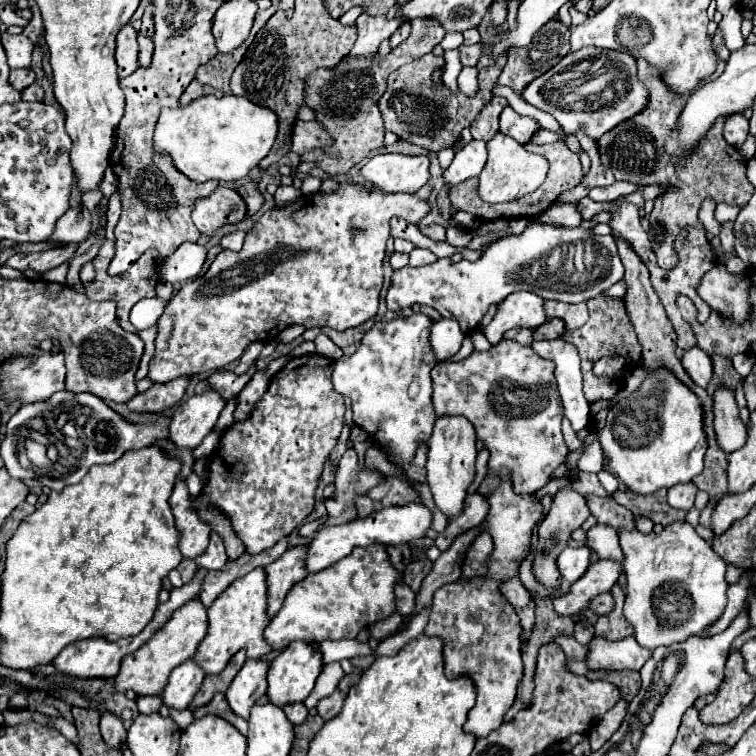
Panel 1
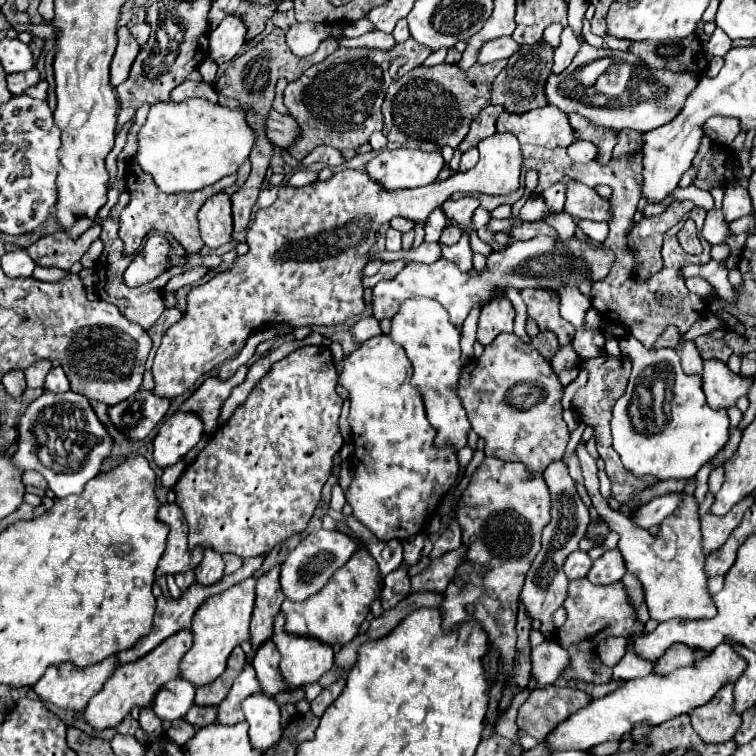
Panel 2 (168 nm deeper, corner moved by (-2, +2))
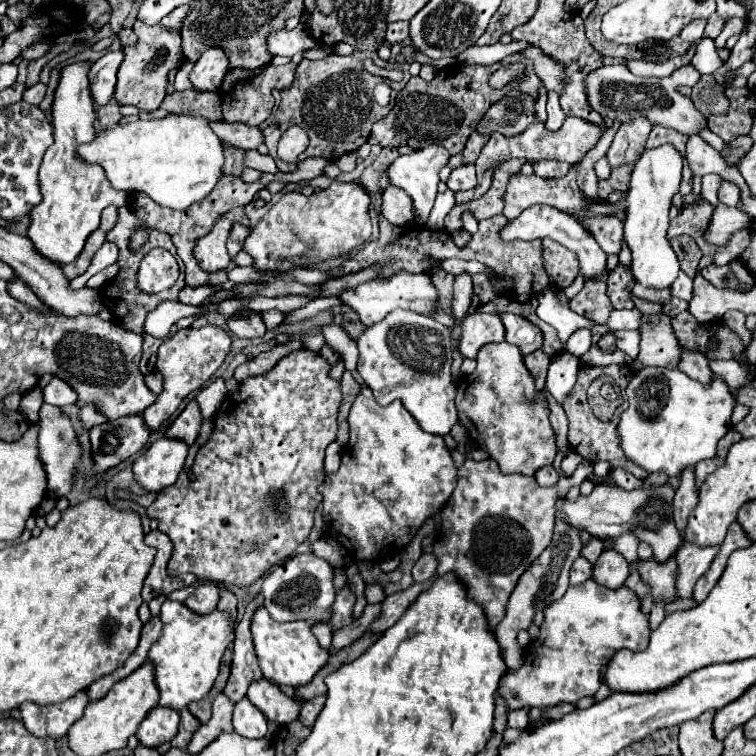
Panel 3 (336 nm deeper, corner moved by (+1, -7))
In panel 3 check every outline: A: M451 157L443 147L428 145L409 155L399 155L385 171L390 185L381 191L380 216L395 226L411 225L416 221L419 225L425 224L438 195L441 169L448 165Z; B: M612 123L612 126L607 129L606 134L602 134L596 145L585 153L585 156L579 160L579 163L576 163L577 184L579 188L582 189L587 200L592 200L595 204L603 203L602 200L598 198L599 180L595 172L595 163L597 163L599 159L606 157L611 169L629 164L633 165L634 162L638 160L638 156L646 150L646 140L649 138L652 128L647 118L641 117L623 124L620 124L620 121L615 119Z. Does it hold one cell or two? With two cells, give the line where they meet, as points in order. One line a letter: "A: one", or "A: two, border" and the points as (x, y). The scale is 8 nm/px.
A: two, border (390, 185), (397, 186), (411, 199), (413, 213), (417, 220)
B: two, border (621, 124), (608, 146), (606, 156)

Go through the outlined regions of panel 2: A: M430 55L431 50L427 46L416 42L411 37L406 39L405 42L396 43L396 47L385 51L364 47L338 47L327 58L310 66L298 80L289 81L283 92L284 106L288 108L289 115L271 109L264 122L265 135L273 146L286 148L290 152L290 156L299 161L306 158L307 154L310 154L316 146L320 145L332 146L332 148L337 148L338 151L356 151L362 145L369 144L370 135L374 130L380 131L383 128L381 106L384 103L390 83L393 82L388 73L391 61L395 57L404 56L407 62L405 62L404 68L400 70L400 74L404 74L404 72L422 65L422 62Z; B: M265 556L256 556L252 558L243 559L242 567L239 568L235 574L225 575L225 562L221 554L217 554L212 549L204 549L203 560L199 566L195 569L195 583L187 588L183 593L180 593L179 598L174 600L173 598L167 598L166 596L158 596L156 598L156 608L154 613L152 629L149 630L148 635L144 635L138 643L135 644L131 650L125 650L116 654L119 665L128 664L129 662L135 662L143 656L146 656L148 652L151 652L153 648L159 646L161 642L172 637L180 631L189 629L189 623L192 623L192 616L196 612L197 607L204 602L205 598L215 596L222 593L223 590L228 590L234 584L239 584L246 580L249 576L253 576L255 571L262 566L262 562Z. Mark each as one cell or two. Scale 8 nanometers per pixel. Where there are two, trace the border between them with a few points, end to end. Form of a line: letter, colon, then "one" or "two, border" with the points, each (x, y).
A: two, border (288, 116), (296, 124), (298, 131), (297, 136), (288, 148)
B: two, border (224, 574), (218, 582), (211, 585), (195, 583)

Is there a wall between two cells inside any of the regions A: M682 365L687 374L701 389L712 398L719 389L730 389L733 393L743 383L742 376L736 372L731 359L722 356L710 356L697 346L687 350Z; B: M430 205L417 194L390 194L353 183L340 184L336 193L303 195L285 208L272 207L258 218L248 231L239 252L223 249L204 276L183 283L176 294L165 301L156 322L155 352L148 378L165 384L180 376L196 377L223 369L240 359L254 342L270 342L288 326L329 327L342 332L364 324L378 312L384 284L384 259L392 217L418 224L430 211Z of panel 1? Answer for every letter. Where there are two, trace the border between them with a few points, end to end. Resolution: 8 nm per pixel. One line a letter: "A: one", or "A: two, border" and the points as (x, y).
A: two, border (711, 356), (713, 373), (705, 388)
B: one

